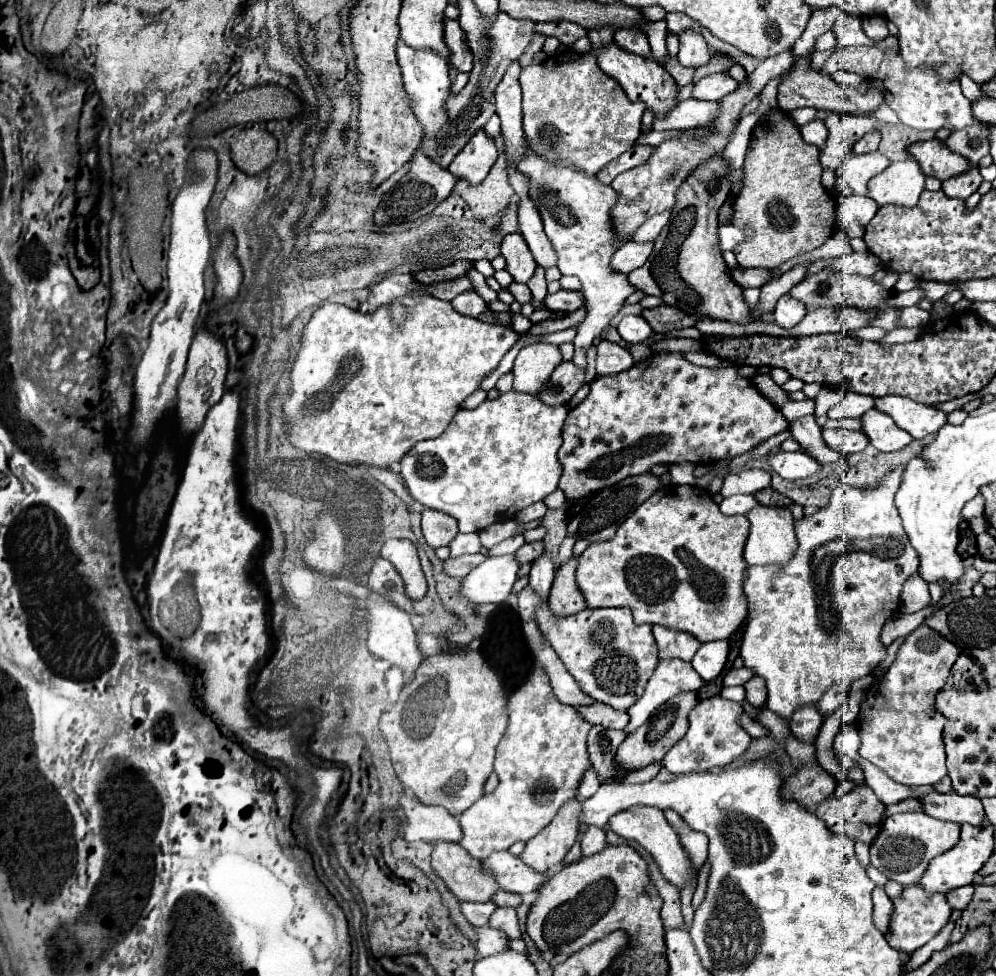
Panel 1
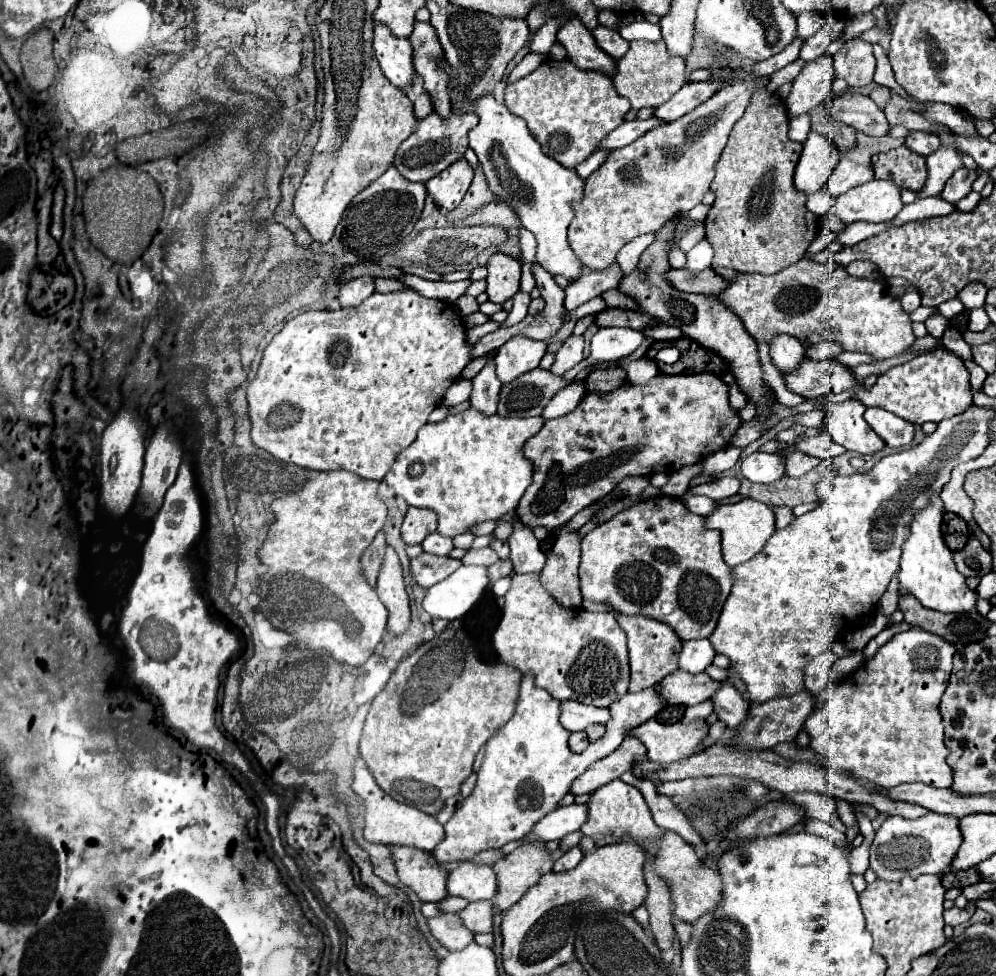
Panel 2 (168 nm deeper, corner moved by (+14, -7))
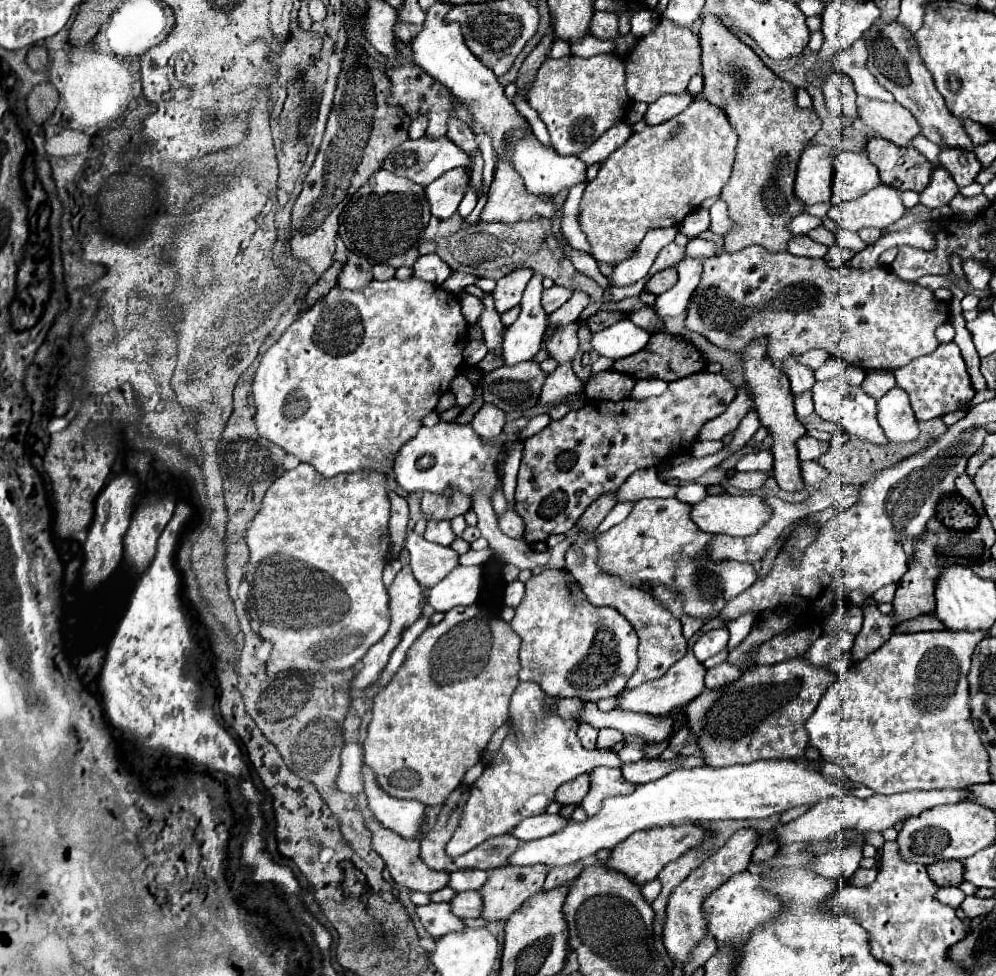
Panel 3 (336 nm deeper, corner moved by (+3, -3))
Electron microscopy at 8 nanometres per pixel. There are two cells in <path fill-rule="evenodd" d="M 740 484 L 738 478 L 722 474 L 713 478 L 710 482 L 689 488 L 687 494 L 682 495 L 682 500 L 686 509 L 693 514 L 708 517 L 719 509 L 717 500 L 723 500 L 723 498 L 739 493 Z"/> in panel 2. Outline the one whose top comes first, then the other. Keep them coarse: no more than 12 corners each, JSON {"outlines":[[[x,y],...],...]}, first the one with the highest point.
{"outlines":[[[722,474],[687,493],[714,501],[738,494],[738,478]],[[683,494],[687,510],[708,517],[719,509],[717,501]]]}

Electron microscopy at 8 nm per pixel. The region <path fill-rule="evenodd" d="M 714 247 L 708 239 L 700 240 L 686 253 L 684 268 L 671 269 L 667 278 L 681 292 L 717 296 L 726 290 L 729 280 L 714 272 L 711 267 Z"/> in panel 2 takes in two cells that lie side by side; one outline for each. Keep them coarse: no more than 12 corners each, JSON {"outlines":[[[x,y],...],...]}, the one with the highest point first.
{"outlines":[[[700,240],[686,253],[685,268],[692,273],[711,267],[714,247]],[[712,267],[671,269],[668,281],[681,292],[717,296],[729,280]]]}

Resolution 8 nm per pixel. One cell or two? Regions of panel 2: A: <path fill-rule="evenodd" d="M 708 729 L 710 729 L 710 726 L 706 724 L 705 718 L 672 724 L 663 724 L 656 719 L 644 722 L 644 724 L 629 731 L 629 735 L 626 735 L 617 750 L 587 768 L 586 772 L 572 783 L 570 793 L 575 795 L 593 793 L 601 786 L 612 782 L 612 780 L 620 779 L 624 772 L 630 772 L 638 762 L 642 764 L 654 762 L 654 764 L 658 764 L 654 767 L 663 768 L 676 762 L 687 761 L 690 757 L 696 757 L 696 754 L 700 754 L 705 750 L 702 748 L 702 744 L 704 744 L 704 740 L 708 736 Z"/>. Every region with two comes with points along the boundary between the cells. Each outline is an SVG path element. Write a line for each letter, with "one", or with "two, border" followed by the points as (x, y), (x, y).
A: two, border (629, 735), (634, 734), (642, 742), (646, 748), (647, 761)

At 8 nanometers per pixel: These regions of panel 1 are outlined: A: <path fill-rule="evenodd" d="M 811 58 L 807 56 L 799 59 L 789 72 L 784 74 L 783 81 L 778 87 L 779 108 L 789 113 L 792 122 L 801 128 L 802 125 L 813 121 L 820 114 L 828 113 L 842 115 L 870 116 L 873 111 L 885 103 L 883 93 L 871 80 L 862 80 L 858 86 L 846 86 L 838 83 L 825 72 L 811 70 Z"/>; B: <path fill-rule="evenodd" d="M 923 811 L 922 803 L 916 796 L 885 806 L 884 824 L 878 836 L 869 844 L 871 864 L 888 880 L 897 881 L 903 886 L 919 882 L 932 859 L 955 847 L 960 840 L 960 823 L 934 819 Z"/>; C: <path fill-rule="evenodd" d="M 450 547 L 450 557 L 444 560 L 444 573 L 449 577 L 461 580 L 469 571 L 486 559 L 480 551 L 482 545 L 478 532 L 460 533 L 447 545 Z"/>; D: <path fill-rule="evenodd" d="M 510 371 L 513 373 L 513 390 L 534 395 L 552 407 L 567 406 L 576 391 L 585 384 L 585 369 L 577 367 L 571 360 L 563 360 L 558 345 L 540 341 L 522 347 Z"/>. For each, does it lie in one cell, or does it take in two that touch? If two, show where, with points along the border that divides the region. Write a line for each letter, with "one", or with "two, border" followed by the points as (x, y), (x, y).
A: two, border (788, 112), (800, 106), (811, 106), (820, 113)
B: two, border (922, 812), (920, 810), (912, 812), (900, 811), (890, 814), (885, 818)
C: two, border (479, 552), (464, 554), (450, 557)
D: two, border (563, 360), (549, 375), (548, 380), (535, 396)

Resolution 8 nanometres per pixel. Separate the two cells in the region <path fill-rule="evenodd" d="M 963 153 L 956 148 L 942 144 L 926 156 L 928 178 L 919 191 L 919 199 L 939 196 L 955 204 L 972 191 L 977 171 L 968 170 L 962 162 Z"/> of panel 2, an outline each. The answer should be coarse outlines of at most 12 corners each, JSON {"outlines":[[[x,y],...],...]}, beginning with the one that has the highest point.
{"outlines":[[[942,144],[926,156],[928,178],[919,199],[939,196],[963,168],[963,153]],[[956,170],[939,198],[956,205],[972,191],[977,171]]]}

